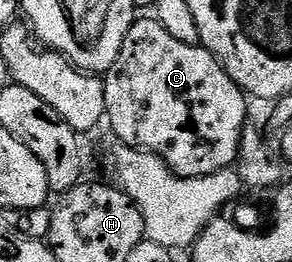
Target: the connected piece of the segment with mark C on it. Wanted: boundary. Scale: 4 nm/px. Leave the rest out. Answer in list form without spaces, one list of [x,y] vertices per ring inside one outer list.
[[[138,17],[123,40],[123,48],[119,48],[115,64],[105,71],[103,81],[107,126],[113,129],[120,145],[146,150],[163,159],[182,180],[206,178],[220,170],[230,169],[236,163],[241,134],[247,125],[247,95],[221,67],[221,61],[204,46],[175,40],[167,28],[157,23],[156,17]]]

